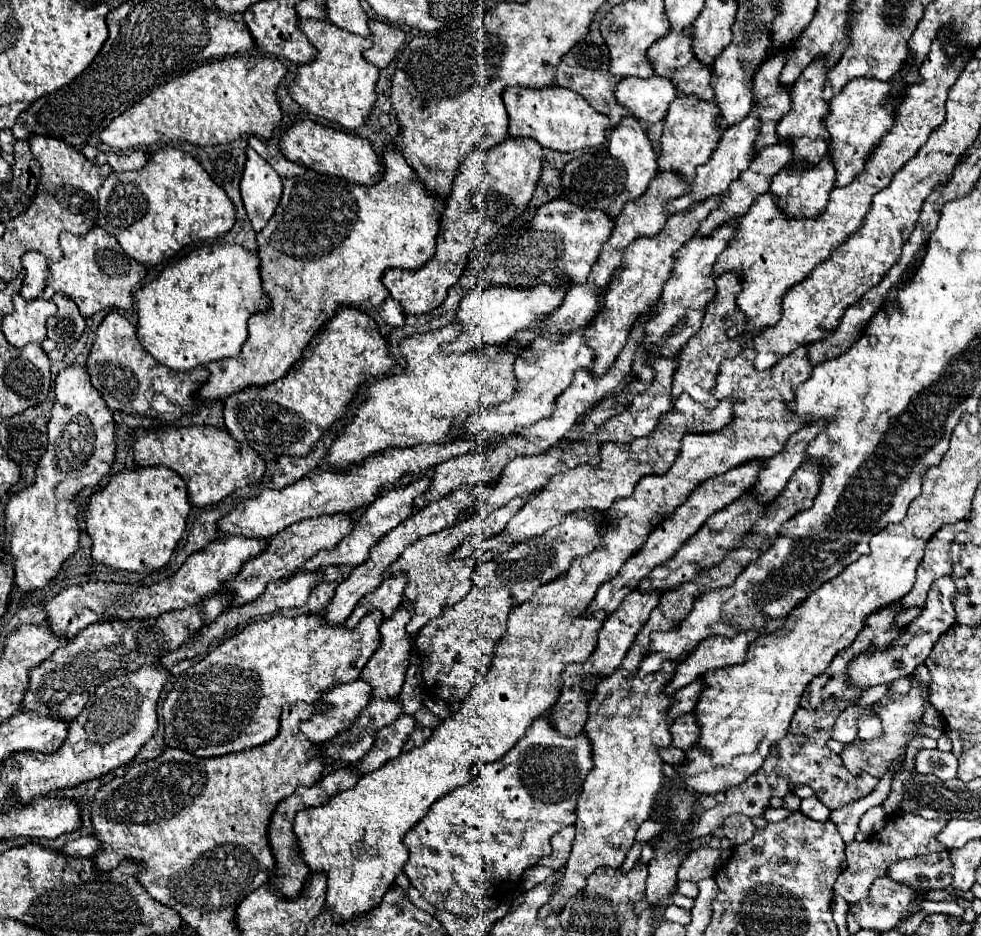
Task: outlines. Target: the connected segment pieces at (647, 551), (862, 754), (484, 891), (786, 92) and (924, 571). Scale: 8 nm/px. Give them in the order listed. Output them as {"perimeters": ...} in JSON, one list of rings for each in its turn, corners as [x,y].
{"perimeters":[[[[744,465],[744,469],[732,469],[732,473],[724,473],[720,477],[710,477],[708,481],[700,483],[690,495],[688,499],[674,511],[674,515],[668,519],[664,519],[660,525],[656,525],[652,529],[652,533],[648,535],[648,541],[644,543],[644,547],[634,553],[626,563],[624,567],[620,569],[620,573],[612,579],[612,581],[606,581],[598,593],[596,593],[596,599],[592,601],[592,609],[588,609],[588,617],[602,609],[606,613],[612,613],[618,609],[618,605],[624,601],[624,597],[638,587],[638,583],[648,577],[648,573],[656,567],[656,565],[662,565],[664,561],[668,561],[672,557],[672,553],[676,553],[676,549],[680,549],[684,545],[684,541],[688,541],[704,523],[710,515],[714,515],[716,511],[724,509],[726,505],[730,505],[732,501],[736,501],[740,495],[744,495],[746,489],[750,489],[756,481],[756,473],[760,471],[760,465]]],[[[912,673],[906,677],[910,681],[910,691],[898,699],[892,699],[890,695],[884,695],[880,701],[876,701],[872,705],[874,713],[878,715],[878,719],[882,721],[882,737],[878,739],[870,739],[870,741],[862,741],[862,745],[846,745],[840,753],[842,763],[848,765],[848,771],[854,773],[856,777],[860,777],[860,773],[870,773],[874,779],[882,779],[886,773],[890,773],[892,777],[900,771],[904,771],[904,759],[906,759],[906,747],[910,743],[910,739],[916,733],[916,723],[922,719],[928,703],[928,687],[924,683],[920,683],[920,679]]],[[[548,713],[536,719],[524,739],[514,745],[500,761],[476,765],[470,769],[470,781],[456,787],[448,795],[440,797],[426,817],[416,823],[404,837],[408,849],[408,861],[402,871],[406,873],[412,887],[416,887],[422,897],[436,909],[448,911],[456,917],[478,917],[480,901],[486,897],[496,897],[506,893],[514,883],[522,879],[522,873],[536,867],[542,857],[552,853],[550,837],[566,825],[576,821],[576,797],[580,795],[580,785],[592,769],[592,753],[588,753],[588,739],[584,733],[578,737],[560,737],[552,731],[548,723]]],[[[778,51],[764,61],[754,73],[754,107],[760,117],[760,133],[754,143],[754,153],[768,145],[776,145],[776,125],[790,109],[790,89],[778,83],[788,51]]],[[[964,521],[962,523],[954,523],[954,525],[944,525],[944,529],[940,529],[926,545],[924,549],[924,559],[920,561],[920,567],[916,569],[916,583],[912,587],[912,591],[902,597],[900,605],[910,609],[910,607],[924,607],[926,603],[926,593],[930,589],[930,585],[938,579],[950,573],[950,565],[948,565],[948,549],[952,547],[952,539],[954,535],[964,529]]]]}

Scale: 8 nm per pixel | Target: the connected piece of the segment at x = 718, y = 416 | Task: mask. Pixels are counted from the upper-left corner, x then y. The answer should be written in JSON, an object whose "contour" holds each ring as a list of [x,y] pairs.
{"contour":[[[722,401],[714,411],[714,427],[712,431],[720,431],[724,425],[728,425],[728,421],[732,421],[732,411],[734,411],[734,401]]]}

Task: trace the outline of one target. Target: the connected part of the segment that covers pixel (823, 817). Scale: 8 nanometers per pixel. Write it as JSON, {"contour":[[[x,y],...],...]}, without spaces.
{"contour":[[[808,797],[808,799],[802,799],[802,805],[800,805],[800,811],[806,815],[806,817],[812,817],[816,821],[828,821],[830,817],[830,809],[818,799],[818,797]]]}

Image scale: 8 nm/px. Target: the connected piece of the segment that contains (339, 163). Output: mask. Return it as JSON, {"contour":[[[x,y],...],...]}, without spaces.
{"contour":[[[296,121],[280,137],[280,151],[294,163],[306,165],[318,173],[338,175],[352,183],[374,185],[382,177],[382,161],[374,153],[368,139],[344,133],[340,129],[330,129],[312,121]]]}

